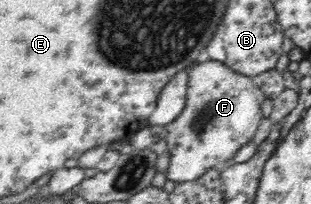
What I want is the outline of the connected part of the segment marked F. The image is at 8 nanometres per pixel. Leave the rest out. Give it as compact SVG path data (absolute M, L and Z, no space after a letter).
M209 60L187 70L189 82L185 108L177 120L167 124L167 151L170 163L167 179L175 184L197 180L207 169L231 160L255 136L261 124L261 104L266 99L253 77L235 72L223 61Z

